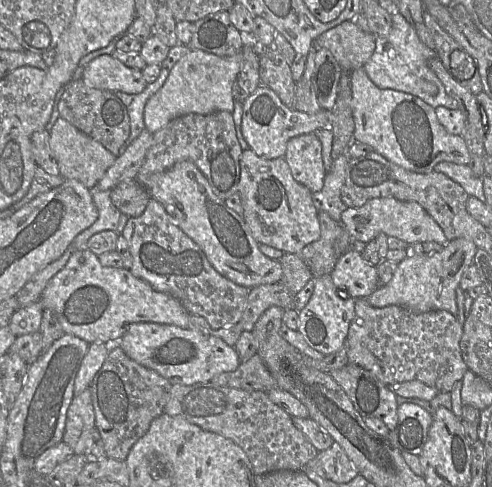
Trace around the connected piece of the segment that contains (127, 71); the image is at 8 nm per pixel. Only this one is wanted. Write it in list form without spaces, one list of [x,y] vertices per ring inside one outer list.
[[[102,54],[83,70],[82,80],[92,88],[138,94],[147,86],[142,70],[131,68],[112,54]]]

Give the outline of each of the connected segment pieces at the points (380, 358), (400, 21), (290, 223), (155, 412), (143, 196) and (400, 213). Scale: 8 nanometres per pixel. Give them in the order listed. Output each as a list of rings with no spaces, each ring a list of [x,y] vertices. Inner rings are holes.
[[[358,298],[346,337],[348,364],[363,367],[384,384],[418,380],[439,392],[450,392],[468,369],[460,348],[462,333],[463,324],[446,310],[412,312],[397,305],[378,308]]]
[[[400,13],[392,14],[392,26],[388,35],[376,36],[375,50],[363,66],[370,80],[379,88],[393,89],[419,97],[433,108],[444,106],[448,109],[460,109],[459,103],[449,95],[445,86],[428,66],[428,61],[437,56],[434,49],[429,48],[419,38],[414,27]],[[430,81],[438,87],[438,94],[433,96],[423,90],[423,82]]]
[[[250,148],[244,150],[240,157],[238,193],[242,201],[242,217],[258,244],[268,245],[284,253],[299,254],[306,245],[320,238],[320,223],[312,192],[293,178],[285,157],[263,159]]]
[[[116,344],[90,384],[95,427],[104,443],[106,456],[125,461],[132,446],[146,434],[151,422],[164,413],[171,382],[154,370],[129,358]]]
[[[125,180],[110,191],[111,201],[128,217],[138,217],[145,211],[150,196],[140,183],[135,180]]]
[[[393,197],[373,198],[360,207],[347,207],[341,214],[341,224],[352,240],[364,243],[372,241],[380,233],[394,236],[410,245],[427,241],[443,245],[449,242],[442,228],[419,203]]]

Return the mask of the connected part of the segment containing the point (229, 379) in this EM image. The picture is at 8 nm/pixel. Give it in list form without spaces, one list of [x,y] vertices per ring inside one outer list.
[[[257,353],[247,361],[242,361],[235,371],[218,374],[211,381],[220,386],[243,390],[268,392],[279,388],[277,381]]]

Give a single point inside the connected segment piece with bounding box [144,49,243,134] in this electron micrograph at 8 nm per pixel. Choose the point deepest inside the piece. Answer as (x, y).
(200, 82)

